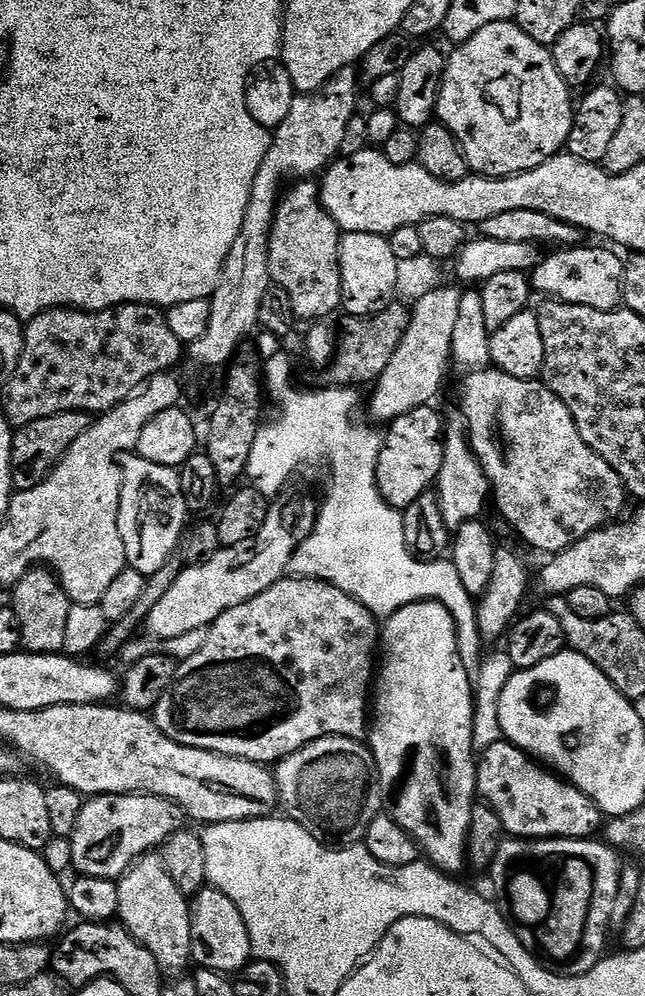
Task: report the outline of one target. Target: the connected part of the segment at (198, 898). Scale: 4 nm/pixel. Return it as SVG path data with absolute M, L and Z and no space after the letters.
M205 886L196 893L192 909L192 925L190 926L191 963L196 968L209 968L215 972L235 974L241 972L253 959L250 946L250 930L246 930L246 922L242 922L242 914L238 914L238 906L226 898L218 889Z

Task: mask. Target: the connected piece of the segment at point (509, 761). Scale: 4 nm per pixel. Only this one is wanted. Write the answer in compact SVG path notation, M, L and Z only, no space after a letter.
M500 739L479 753L476 765L476 790L481 801L498 814L505 833L521 840L586 840L601 831L606 817L600 807L555 771L541 766L516 748L508 739Z

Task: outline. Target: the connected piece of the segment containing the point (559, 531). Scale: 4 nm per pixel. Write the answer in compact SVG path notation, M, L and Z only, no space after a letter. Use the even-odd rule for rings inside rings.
M491 366L470 372L460 384L460 412L465 416L466 435L490 485L490 496L505 525L511 527L532 548L555 554L574 546L605 524L621 519L626 501L622 478L578 434L570 410L539 379L510 378Z

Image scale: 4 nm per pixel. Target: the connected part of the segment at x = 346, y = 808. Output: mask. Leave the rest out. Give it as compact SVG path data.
M327 736L310 742L302 750L290 754L286 759L275 765L274 775L276 788L280 791L279 803L285 808L287 819L298 826L302 826L315 838L319 844L325 846L333 843L337 845L356 846L363 841L366 830L370 830L370 822L382 812L382 793L380 782L376 779L376 763L372 761L372 754L367 743L341 736Z

